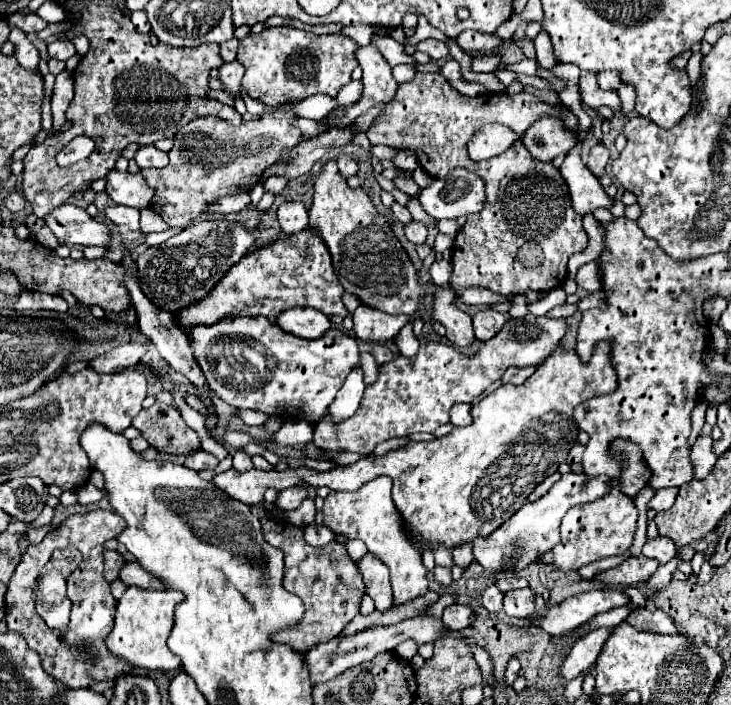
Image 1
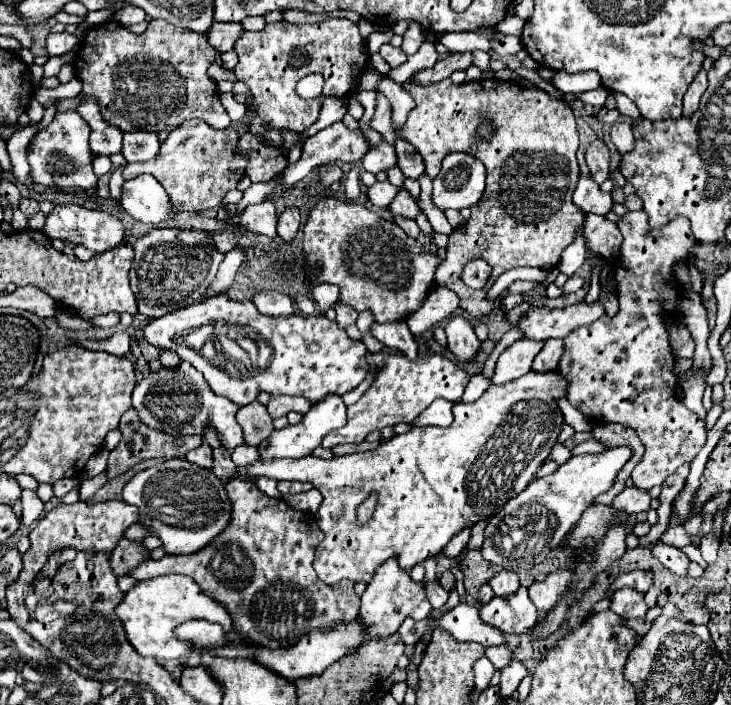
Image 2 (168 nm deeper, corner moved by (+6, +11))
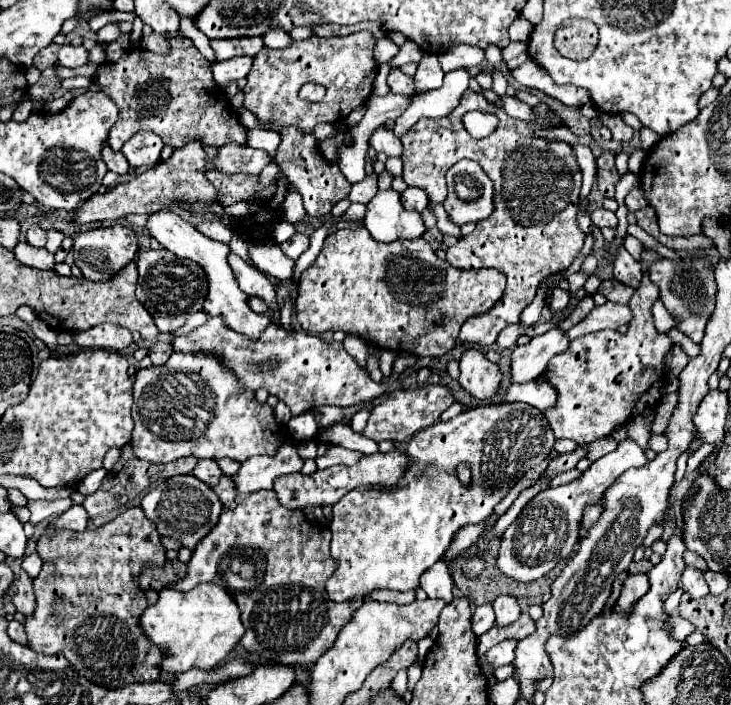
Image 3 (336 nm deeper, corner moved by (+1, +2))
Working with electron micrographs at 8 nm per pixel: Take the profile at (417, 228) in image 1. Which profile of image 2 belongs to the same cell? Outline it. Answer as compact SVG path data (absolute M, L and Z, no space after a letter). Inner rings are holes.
M400 190L396 200L390 204L390 212L394 216L402 216L402 218L416 218L418 216L418 206L416 206L416 200L406 192L406 190Z

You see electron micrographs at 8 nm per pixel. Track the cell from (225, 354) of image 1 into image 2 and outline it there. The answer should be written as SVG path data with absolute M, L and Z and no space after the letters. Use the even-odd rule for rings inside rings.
M214 296L204 302L192 304L188 308L180 308L166 316L154 318L144 328L142 338L156 348L174 350L182 360L190 362L196 370L204 374L208 386L216 394L226 396L238 406L254 402L260 392L268 392L270 396L280 396L280 394L302 396L316 402L328 392L344 394L356 388L368 372L366 346L360 340L348 338L348 334L338 326L336 320L332 322L326 316L300 316L300 314L270 318L260 314L254 302L250 300L236 302L230 300L228 296Z

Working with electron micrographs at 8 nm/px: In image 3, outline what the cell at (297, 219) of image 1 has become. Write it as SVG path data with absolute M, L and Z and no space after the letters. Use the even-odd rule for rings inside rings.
M295 233L289 241L281 243L279 247L281 247L281 251L283 251L289 259L297 261L297 259L299 259L299 255L301 255L303 251L307 251L307 249L309 249L309 237L307 237L307 235L303 235L303 233Z

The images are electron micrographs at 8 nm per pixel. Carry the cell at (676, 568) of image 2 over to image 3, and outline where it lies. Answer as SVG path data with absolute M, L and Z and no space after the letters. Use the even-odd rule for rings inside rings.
M687 567L683 571L683 577L681 577L681 589L687 591L691 597L699 599L699 597L705 597L709 593L709 587L703 579L703 573L695 567Z

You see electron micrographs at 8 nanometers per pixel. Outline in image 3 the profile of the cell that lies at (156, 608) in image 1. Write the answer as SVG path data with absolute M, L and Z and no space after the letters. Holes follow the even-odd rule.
M201 583L187 593L175 589L161 591L159 601L141 615L141 627L147 637L165 651L161 669L173 671L175 675L189 669L217 667L245 633L237 603L223 587L213 583Z

